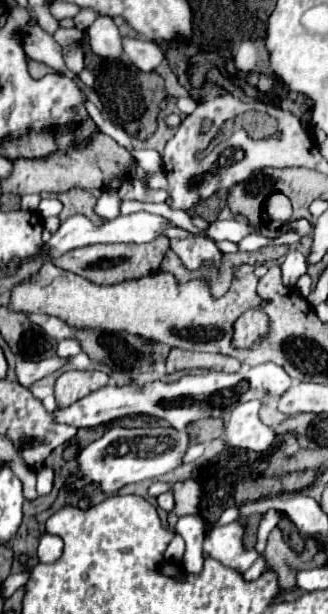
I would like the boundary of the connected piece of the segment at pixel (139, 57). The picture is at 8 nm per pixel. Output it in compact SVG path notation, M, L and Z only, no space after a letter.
M122 38L122 50L142 72L152 72L164 60L162 50L154 42L142 38Z

